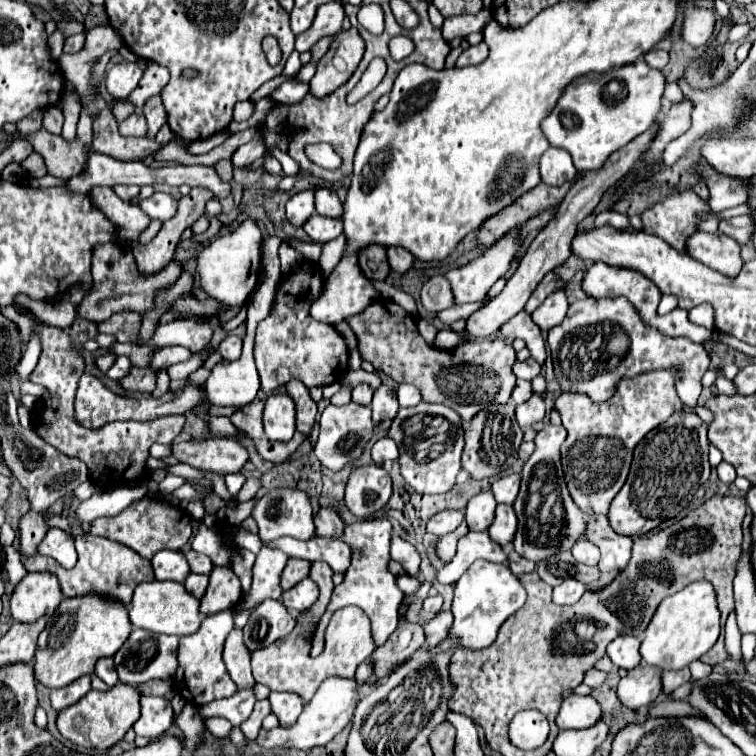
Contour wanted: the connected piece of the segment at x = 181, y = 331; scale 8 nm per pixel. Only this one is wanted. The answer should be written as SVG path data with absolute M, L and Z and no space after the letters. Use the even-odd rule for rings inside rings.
M174 321L168 325L160 325L154 333L150 349L166 347L166 345L182 345L190 351L200 351L212 337L212 329L208 325L200 325L196 321Z

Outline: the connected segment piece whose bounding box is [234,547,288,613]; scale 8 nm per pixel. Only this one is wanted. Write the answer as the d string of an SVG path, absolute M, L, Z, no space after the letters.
M262 547L252 567L252 587L238 599L238 603L234 605L234 613L254 609L268 597L280 599L282 597L280 575L286 566L286 561L288 561L286 553Z

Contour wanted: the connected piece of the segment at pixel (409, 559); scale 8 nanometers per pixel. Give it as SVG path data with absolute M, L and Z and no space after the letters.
M392 537L392 559L404 567L406 575L410 575L410 577L418 575L420 555L412 543L408 543L400 537Z

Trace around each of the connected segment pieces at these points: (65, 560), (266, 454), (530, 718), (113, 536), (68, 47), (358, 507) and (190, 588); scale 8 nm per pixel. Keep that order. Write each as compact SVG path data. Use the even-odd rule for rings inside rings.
M58 527L48 529L44 541L40 543L38 553L54 557L64 569L72 569L76 565L74 539L72 539L72 535L68 535L64 529L58 529Z
M296 431L296 433L294 433L294 439L288 441L288 443L274 443L274 441L268 441L268 439L260 439L260 441L256 443L256 449L258 449L258 453L260 453L264 459L268 459L268 461L272 461L272 463L282 463L282 461L286 461L286 459L300 447L300 443L306 441L308 437L310 437L310 435L304 435L304 433Z
M524 709L512 717L508 725L508 735L510 743L518 749L538 749L548 739L548 721L536 709Z
M146 497L146 499L134 501L130 507L126 507L116 517L94 519L92 527L90 527L90 533L96 535L96 537L106 537L110 541L128 545L140 557L152 559L162 549L180 551L188 543L188 539L192 535L192 529L190 529L190 517L186 515L184 509L166 507L166 505L162 505L162 501L158 497ZM142 545L144 545L144 549L142 549Z
M84 33L68 37L68 39L66 39L66 43L64 43L64 53L76 53L76 51L80 51L80 49L82 49L82 45L84 45L84 39L86 39L86 35L84 35Z
M378 465L354 467L346 483L346 507L356 517L370 517L380 511L392 495L392 479Z
M190 573L188 579L184 581L184 587L190 595L194 595L196 599L202 599L204 591L206 591L206 585L208 585L208 575L194 575Z

